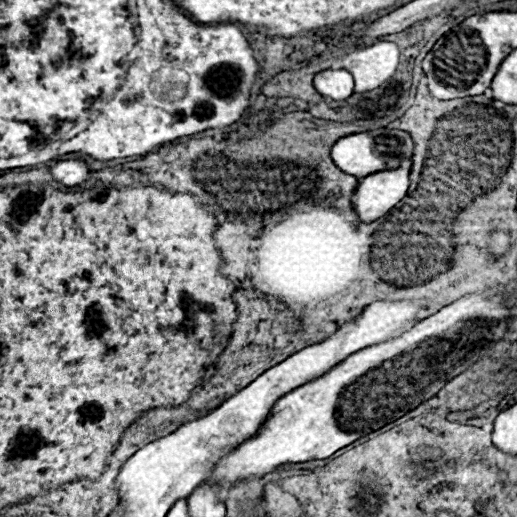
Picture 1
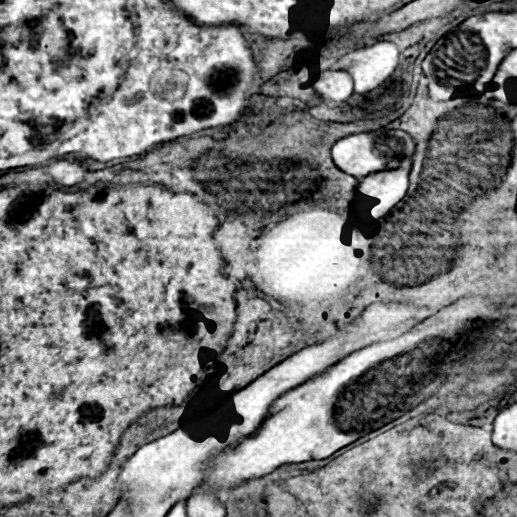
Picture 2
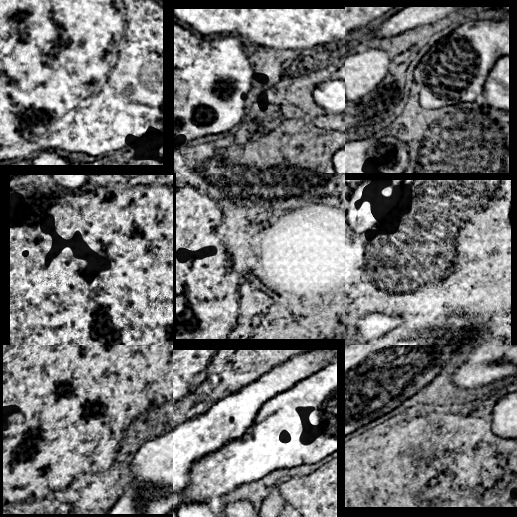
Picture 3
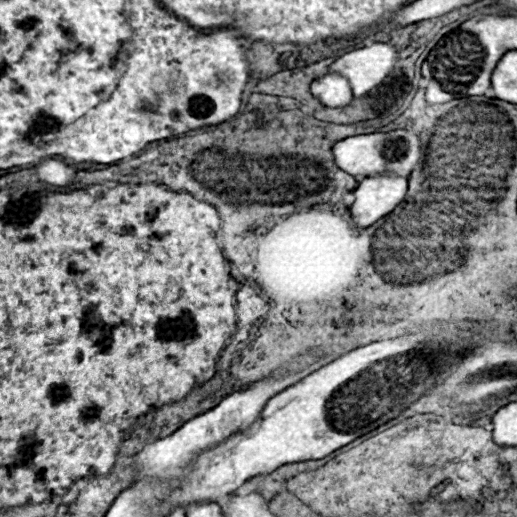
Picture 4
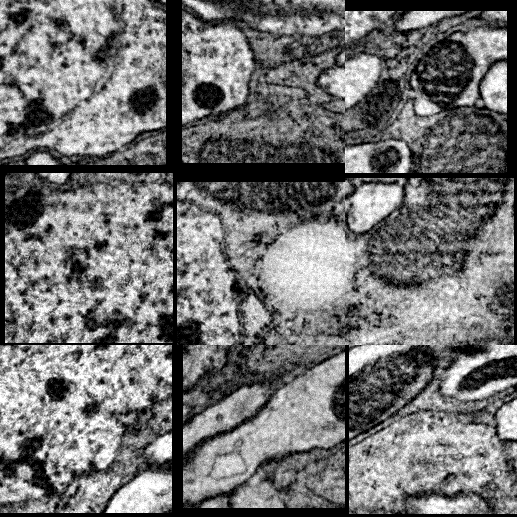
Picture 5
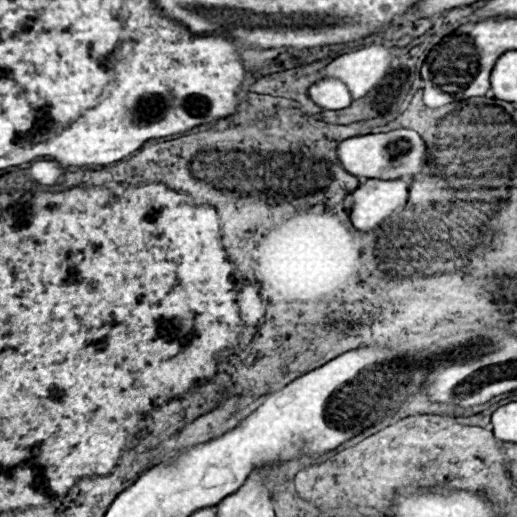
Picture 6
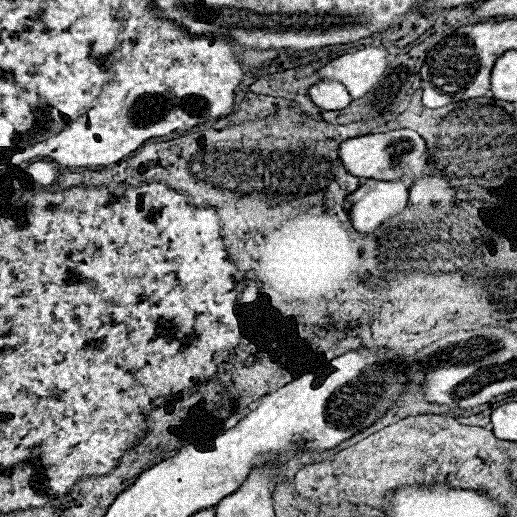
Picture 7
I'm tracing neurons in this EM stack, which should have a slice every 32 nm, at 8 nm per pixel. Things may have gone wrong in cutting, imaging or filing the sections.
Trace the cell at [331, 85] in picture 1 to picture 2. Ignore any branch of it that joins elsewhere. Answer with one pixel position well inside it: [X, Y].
[336, 87]

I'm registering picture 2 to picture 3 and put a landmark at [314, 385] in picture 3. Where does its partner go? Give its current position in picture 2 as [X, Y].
[322, 380]

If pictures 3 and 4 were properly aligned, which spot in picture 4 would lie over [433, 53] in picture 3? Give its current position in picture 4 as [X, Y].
[441, 46]

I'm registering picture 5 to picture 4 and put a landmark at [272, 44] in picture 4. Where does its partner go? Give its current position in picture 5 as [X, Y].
[281, 34]

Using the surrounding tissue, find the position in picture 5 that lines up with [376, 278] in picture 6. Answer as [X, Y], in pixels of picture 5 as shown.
[372, 283]

